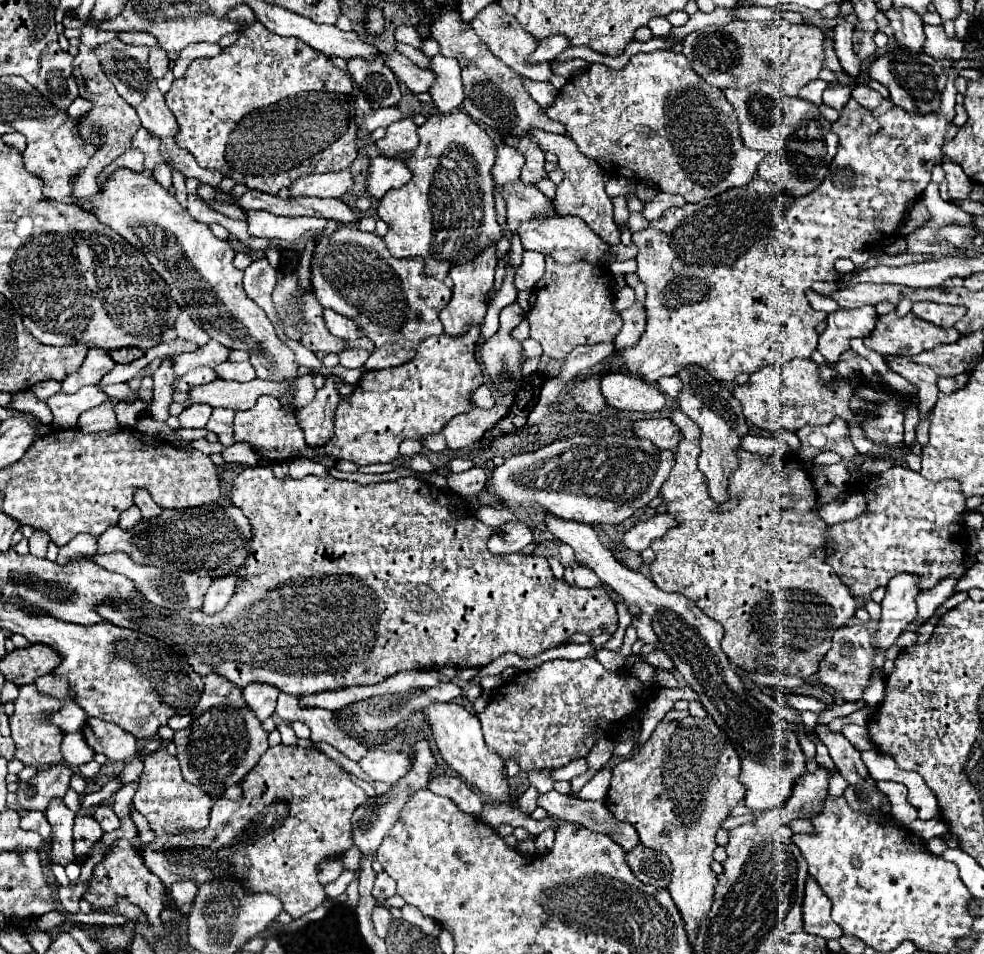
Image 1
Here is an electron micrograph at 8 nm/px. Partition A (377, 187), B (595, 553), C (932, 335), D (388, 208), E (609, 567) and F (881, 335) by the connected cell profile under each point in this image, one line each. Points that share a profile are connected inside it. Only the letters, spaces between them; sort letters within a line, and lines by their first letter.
A
B E
C F
D

